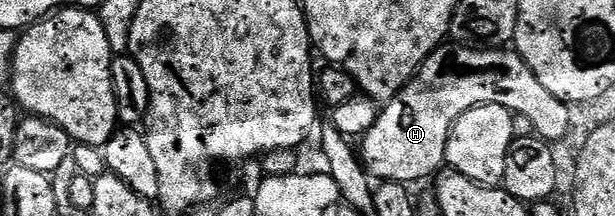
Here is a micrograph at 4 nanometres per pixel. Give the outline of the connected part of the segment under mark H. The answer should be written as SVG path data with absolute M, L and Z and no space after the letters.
M441 45L421 64L414 79L410 79L401 89L401 93L397 93L397 97L380 110L373 129L369 129L366 135L362 136L363 167L372 180L415 185L418 179L427 179L431 174L434 176L444 166L447 157L447 142L453 124L466 111L480 107L483 103L501 105L515 115L529 117L529 121L533 121L535 135L538 138L554 141L565 137L565 133L569 133L568 104L553 97L553 93L549 93L545 85L537 81L533 69L529 69L529 65L521 58L518 51L462 45L447 46Z

